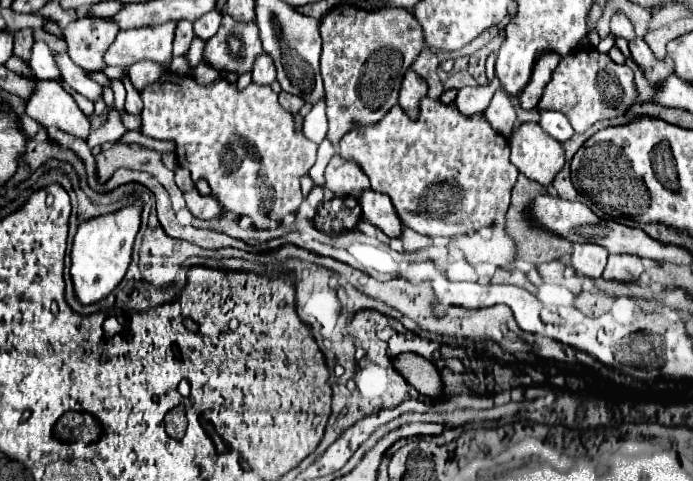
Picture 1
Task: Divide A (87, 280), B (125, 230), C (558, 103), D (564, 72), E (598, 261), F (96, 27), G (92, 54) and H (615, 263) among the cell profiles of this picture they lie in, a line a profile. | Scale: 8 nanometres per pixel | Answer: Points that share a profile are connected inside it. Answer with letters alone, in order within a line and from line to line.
A B
C D
E
F G
H

